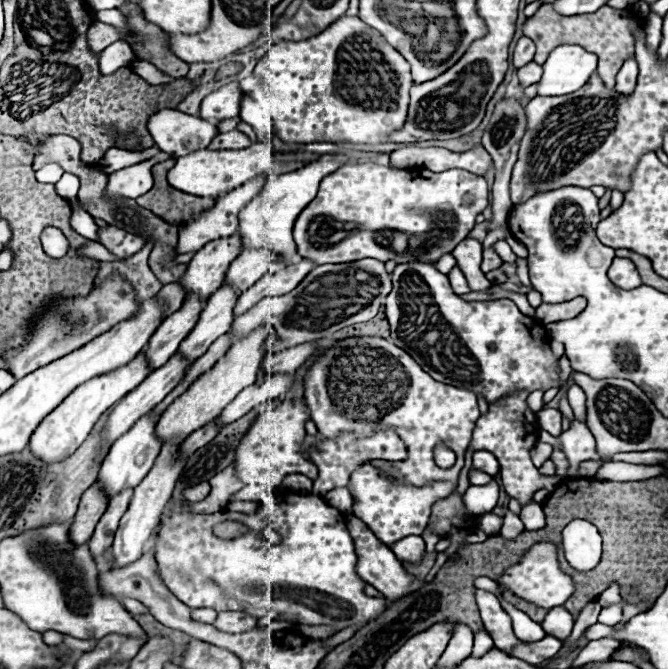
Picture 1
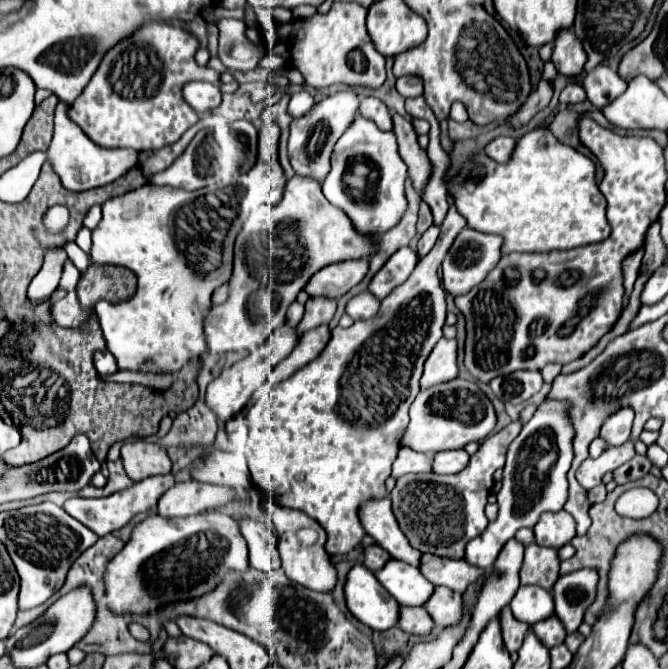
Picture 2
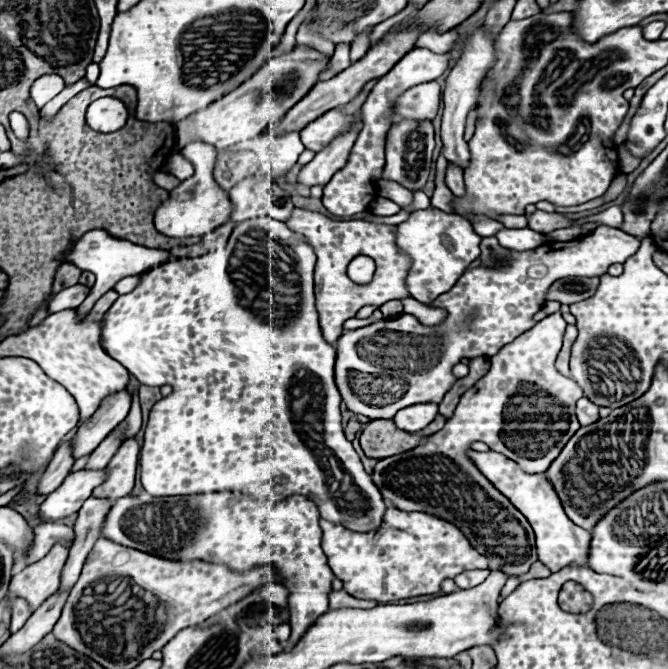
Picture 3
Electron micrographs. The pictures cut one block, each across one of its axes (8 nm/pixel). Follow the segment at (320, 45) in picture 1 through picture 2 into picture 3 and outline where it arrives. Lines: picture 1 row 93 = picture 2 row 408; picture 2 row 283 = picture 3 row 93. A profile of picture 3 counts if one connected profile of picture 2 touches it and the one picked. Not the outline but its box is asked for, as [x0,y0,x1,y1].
[392,82,440,124]

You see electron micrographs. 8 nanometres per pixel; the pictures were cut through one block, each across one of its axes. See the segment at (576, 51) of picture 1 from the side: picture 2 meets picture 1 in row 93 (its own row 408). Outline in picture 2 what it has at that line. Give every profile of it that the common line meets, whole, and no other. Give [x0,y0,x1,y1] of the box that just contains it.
[466,400,574,570]

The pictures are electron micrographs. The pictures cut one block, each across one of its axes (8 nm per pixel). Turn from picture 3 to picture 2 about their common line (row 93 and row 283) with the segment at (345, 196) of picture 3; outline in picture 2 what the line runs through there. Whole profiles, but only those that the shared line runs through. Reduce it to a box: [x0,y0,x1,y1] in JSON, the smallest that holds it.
[368,246,418,300]

